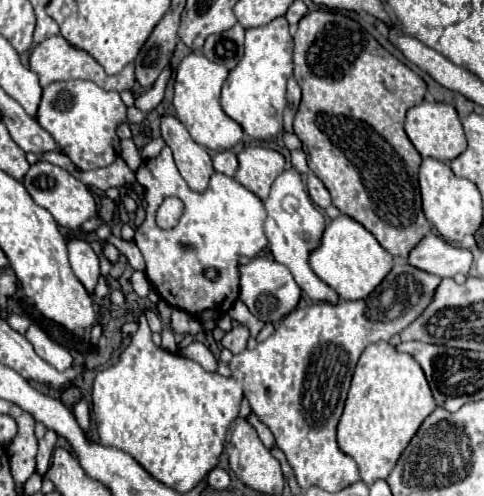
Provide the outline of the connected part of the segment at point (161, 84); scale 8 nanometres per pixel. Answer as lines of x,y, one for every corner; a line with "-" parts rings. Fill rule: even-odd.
166,66
166,70
158,76
156,84
154,84
148,92
144,92
144,94
140,94
140,96
136,98
134,106
136,106
138,110
142,110
142,112
150,112
152,108
156,108
156,106
162,102
162,98
164,98
164,88
166,88
168,78
170,78
170,66

